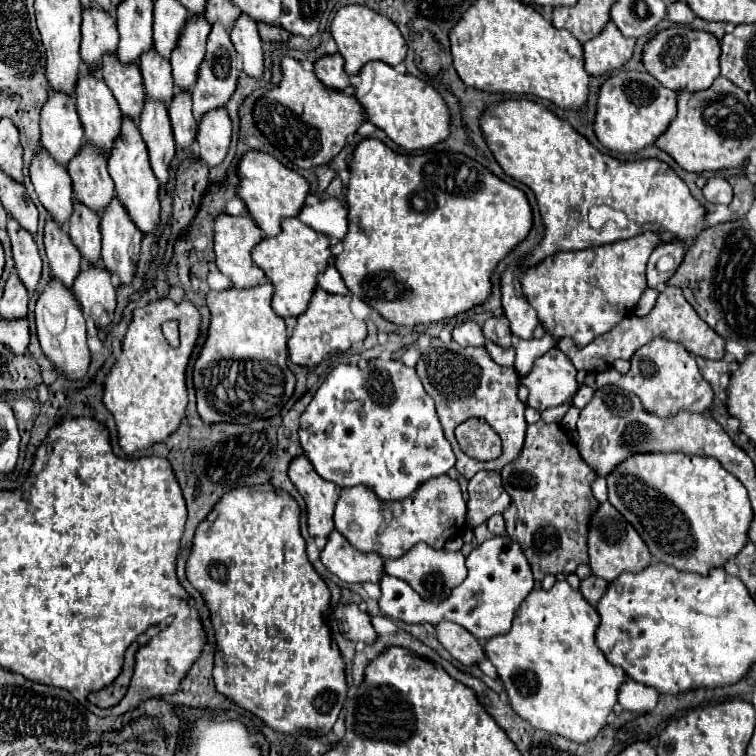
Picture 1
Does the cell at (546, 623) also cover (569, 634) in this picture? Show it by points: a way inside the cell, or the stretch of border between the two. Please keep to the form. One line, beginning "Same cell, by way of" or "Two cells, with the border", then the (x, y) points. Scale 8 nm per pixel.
Same cell, by way of (567, 637)

